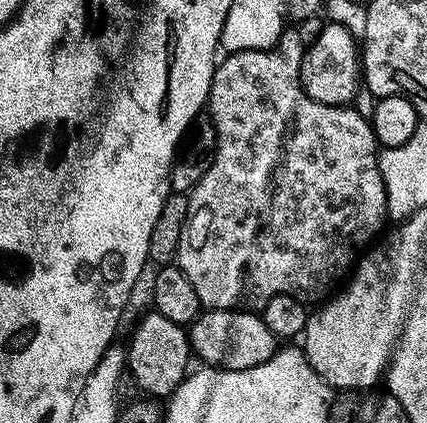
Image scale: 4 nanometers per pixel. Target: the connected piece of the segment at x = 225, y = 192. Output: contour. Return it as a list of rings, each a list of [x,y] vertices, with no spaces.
[[[285,31],[272,49],[240,50],[238,53],[228,54],[224,58],[226,61],[222,60],[214,68],[207,114],[209,113],[208,120],[213,126],[213,134],[217,136],[217,147],[213,150],[203,179],[199,179],[199,183],[187,194],[189,210],[179,239],[175,262],[191,283],[195,295],[199,295],[205,309],[257,311],[275,295],[291,295],[296,301],[306,303],[324,302],[338,288],[337,280],[341,276],[344,278],[354,268],[358,258],[374,244],[373,236],[384,227],[385,221],[387,222],[385,184],[377,166],[379,146],[370,118],[366,114],[364,117],[363,114],[356,113],[353,107],[324,105],[305,94],[305,88],[301,86],[301,60],[306,48],[297,32]]]

